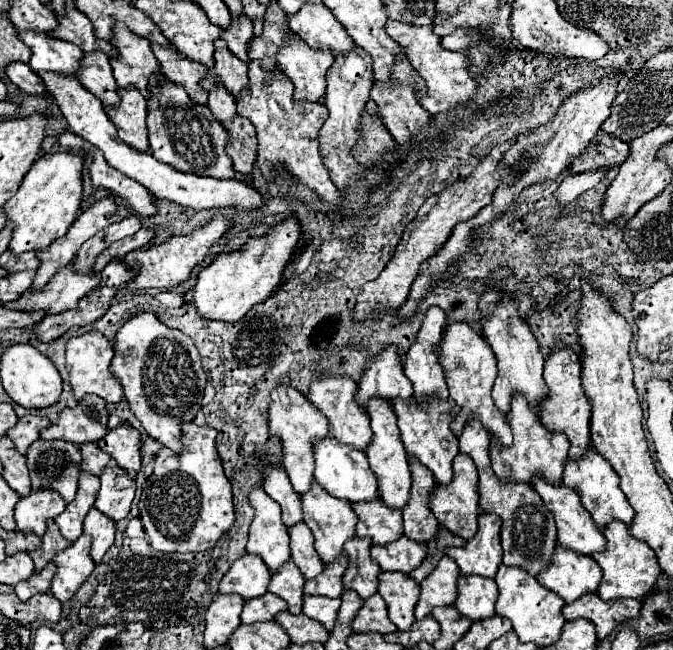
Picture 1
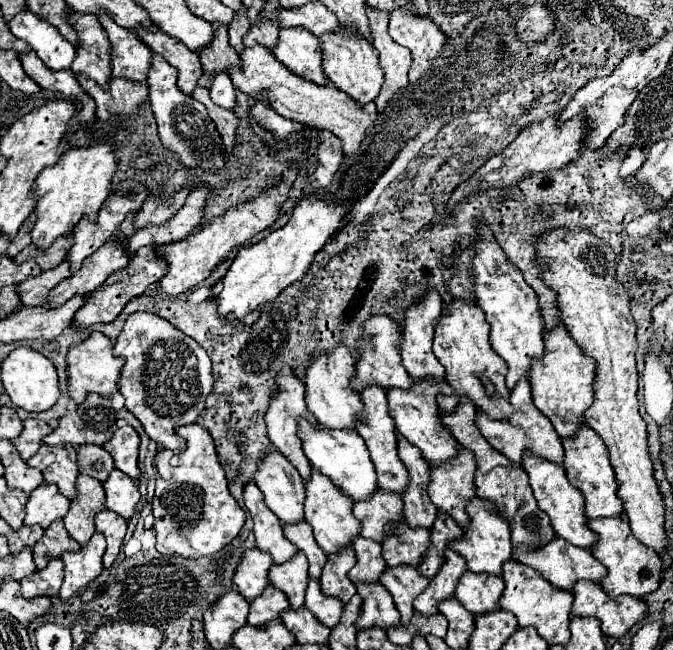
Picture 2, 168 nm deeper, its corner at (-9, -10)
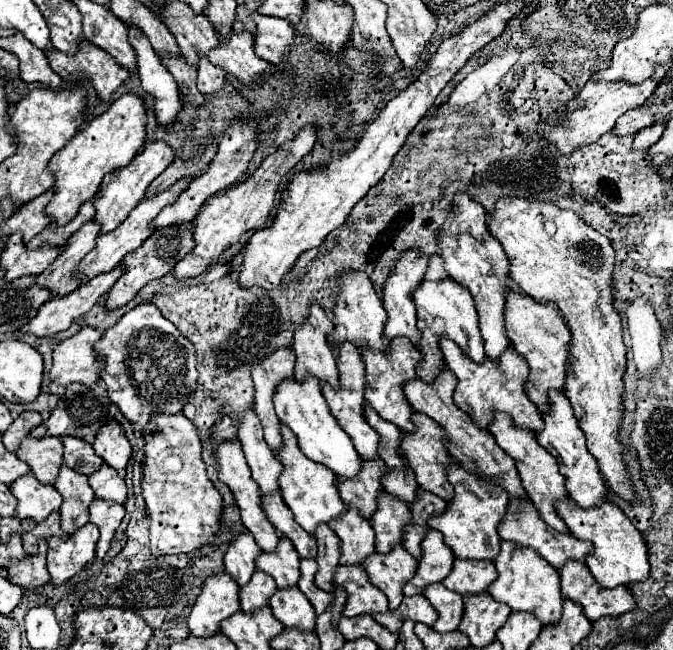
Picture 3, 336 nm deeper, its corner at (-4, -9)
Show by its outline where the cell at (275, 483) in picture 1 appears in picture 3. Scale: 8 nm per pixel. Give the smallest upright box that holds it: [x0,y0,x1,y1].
[238,409,282,493]

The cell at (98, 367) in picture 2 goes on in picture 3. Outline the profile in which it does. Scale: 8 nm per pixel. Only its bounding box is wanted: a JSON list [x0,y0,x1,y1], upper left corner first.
[50,327,100,395]

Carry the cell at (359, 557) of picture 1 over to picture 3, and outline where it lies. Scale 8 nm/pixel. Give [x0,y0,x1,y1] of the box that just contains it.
[328,507,374,565]

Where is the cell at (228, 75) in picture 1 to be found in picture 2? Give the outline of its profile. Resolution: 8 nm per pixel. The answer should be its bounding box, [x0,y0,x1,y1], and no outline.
[199,24,239,88]

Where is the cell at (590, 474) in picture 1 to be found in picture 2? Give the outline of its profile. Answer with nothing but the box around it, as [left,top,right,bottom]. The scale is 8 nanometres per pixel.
[563,426,623,518]

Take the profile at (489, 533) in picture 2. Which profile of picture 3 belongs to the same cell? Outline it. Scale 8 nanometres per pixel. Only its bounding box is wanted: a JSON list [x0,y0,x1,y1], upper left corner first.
[428,459,508,559]

